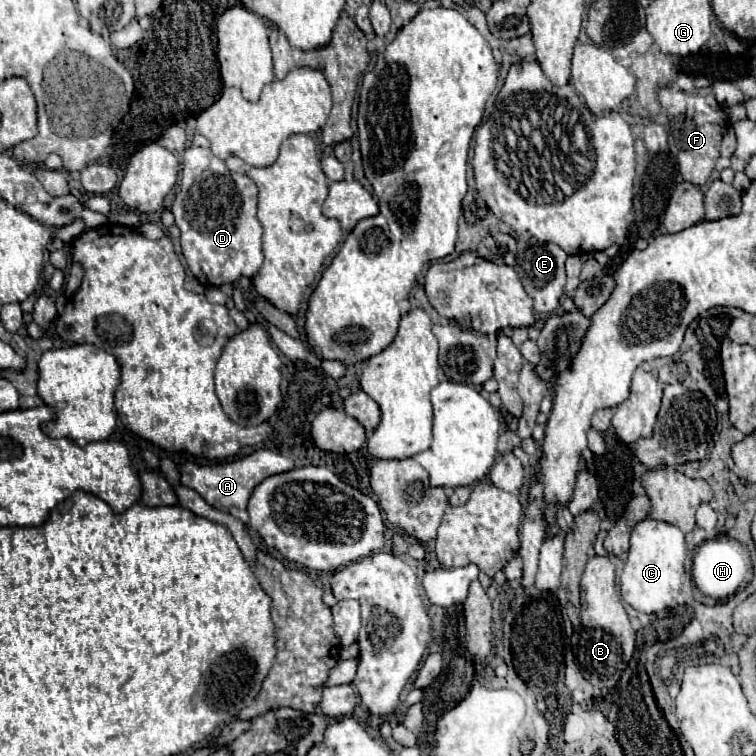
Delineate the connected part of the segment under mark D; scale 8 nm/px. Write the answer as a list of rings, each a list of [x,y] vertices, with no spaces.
[[[187,147],[183,177],[171,213],[181,229],[181,249],[191,273],[203,283],[219,287],[239,277],[253,277],[263,263],[261,225],[257,219],[257,187],[241,173],[231,173],[211,149]]]

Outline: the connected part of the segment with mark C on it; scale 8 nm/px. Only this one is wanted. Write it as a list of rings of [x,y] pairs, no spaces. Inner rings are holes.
[[[649,517],[645,521],[639,521],[633,527],[629,557],[621,575],[623,599],[641,613],[657,613],[669,607],[681,589],[681,579],[685,573],[685,553],[685,535],[681,529]]]

